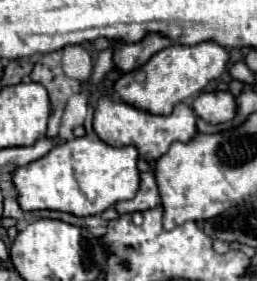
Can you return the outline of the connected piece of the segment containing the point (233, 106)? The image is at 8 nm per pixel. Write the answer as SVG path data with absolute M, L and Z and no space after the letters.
M202 92L194 100L194 112L208 124L228 122L236 116L238 104L230 92Z

